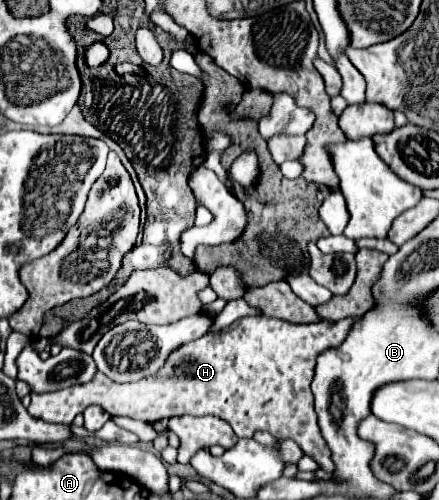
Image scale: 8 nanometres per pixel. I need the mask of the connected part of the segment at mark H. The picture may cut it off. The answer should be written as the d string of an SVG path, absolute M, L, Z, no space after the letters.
M266 315L242 317L220 333L208 333L186 347L176 349L158 375L138 383L120 385L106 375L96 373L90 383L44 395L30 395L32 401L28 413L48 423L66 425L70 425L88 405L100 405L110 415L126 415L148 423L162 417L170 419L174 415L216 415L228 421L238 437L252 437L260 429L268 431L278 441L292 439L322 467L322 471L332 473L334 463L318 429L310 383L316 357L322 351L338 347L356 319L358 317L292 325Z

